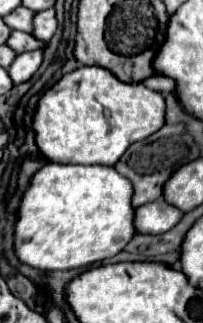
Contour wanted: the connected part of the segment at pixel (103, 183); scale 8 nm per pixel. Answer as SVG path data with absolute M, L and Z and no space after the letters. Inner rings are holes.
M48 163L30 181L16 221L16 255L42 271L80 269L110 259L138 235L134 229L134 187L108 165Z

